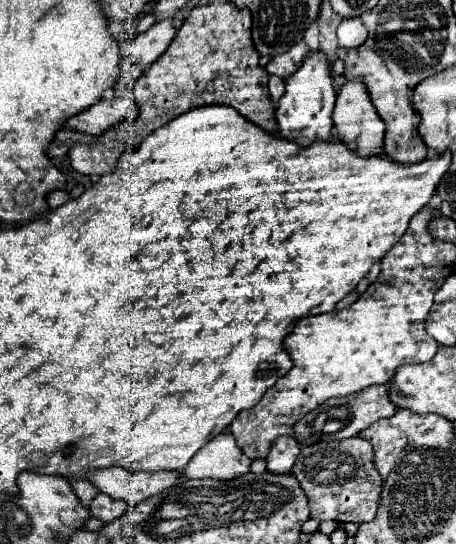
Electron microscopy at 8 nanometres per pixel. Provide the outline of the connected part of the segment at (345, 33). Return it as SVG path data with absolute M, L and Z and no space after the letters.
M343 19L339 29L337 29L337 39L339 39L339 47L355 47L361 45L367 39L367 31L361 25L361 19Z

